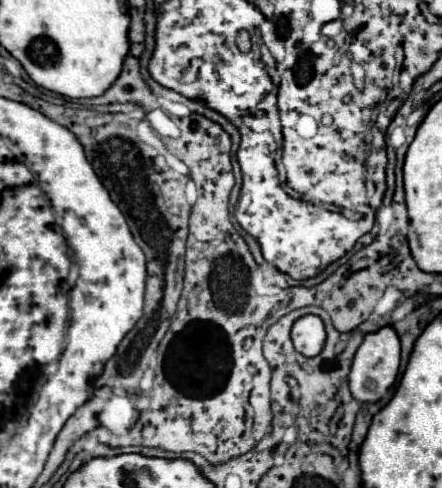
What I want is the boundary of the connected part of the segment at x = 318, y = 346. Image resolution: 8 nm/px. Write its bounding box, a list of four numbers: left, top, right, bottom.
[291,315,327,357]

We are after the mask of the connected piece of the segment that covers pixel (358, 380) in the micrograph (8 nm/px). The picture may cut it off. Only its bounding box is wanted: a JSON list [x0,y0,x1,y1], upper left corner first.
[349,327,401,403]

